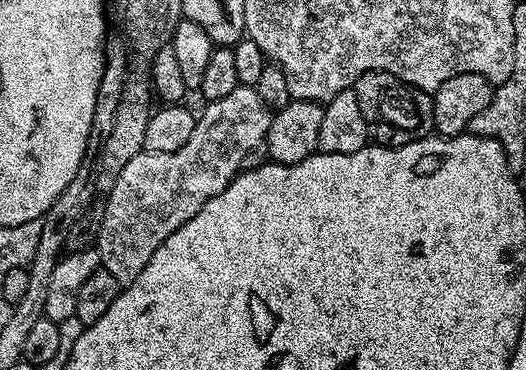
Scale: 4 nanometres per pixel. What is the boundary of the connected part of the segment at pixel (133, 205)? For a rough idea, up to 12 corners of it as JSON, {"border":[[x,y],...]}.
{"border":[[257,87],[209,101],[172,154],[143,150],[96,247],[132,283],[263,147]]}

